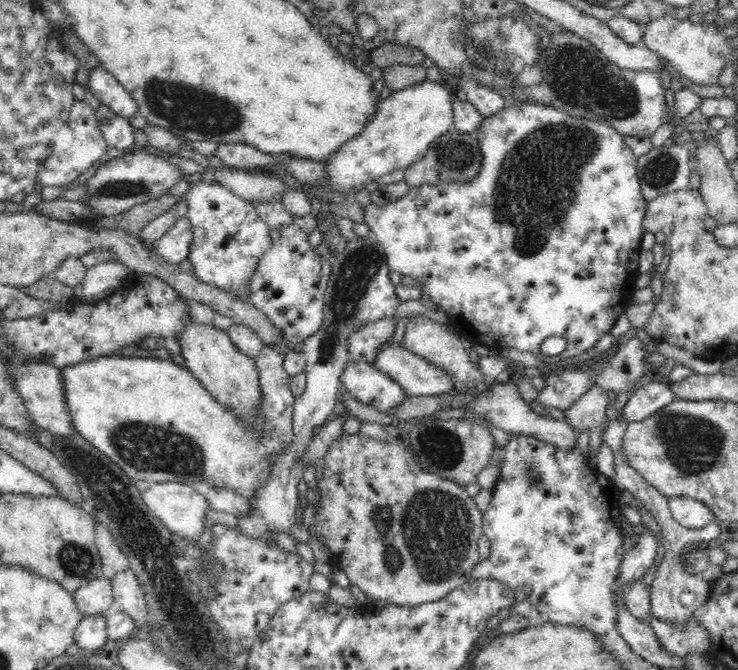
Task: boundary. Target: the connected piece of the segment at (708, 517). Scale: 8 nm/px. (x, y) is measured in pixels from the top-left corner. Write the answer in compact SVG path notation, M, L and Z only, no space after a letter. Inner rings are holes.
M687 496L667 498L672 516L678 524L696 530L705 527L714 520L714 513L703 503Z

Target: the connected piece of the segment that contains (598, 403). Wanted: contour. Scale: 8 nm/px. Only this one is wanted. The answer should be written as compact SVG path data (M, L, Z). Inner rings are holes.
M594 385L568 410L564 410L566 422L576 431L590 432L602 426L606 420L606 410L613 396Z

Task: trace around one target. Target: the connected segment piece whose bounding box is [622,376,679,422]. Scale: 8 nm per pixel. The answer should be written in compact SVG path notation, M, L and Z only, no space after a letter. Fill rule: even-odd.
M652 376L651 383L636 389L629 395L622 408L622 415L628 422L641 421L678 399L669 382Z

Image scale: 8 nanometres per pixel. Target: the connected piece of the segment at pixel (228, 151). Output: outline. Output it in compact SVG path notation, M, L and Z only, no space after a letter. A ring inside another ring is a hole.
M240 142L220 144L215 150L215 155L222 160L226 168L234 167L235 169L247 170L255 166L282 163L280 155L272 156Z

